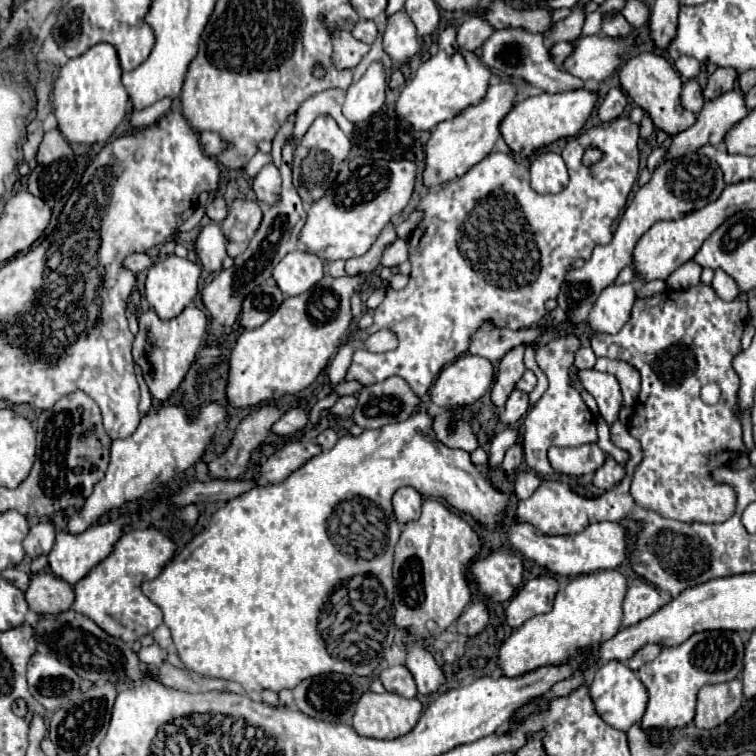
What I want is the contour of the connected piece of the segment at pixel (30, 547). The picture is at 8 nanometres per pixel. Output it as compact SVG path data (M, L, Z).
M42 520L36 526L30 528L28 536L24 538L24 550L30 558L36 558L40 554L48 554L54 548L56 540L56 528L50 520Z

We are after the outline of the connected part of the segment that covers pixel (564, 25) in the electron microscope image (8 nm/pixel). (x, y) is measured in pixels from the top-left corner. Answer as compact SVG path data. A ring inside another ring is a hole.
M584 4L574 6L568 18L556 22L554 30L544 34L544 44L546 44L546 48L550 48L552 44L562 42L562 40L564 40L564 42L574 42L574 40L580 36L582 26L584 26L584 18L586 18L586 14L584 14L582 10L584 10Z

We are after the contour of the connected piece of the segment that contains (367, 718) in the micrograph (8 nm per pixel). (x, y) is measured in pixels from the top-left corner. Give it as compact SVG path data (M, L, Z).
M364 692L358 700L352 728L360 736L392 740L410 732L422 712L422 704L412 698L402 698L392 692Z

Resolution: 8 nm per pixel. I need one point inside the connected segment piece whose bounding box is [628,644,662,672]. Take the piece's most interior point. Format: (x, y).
(650, 651)

